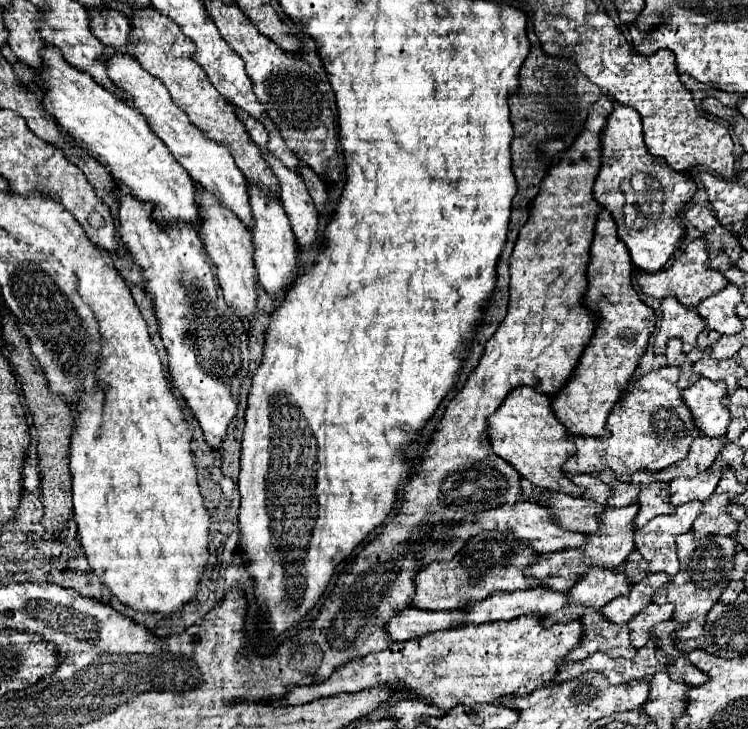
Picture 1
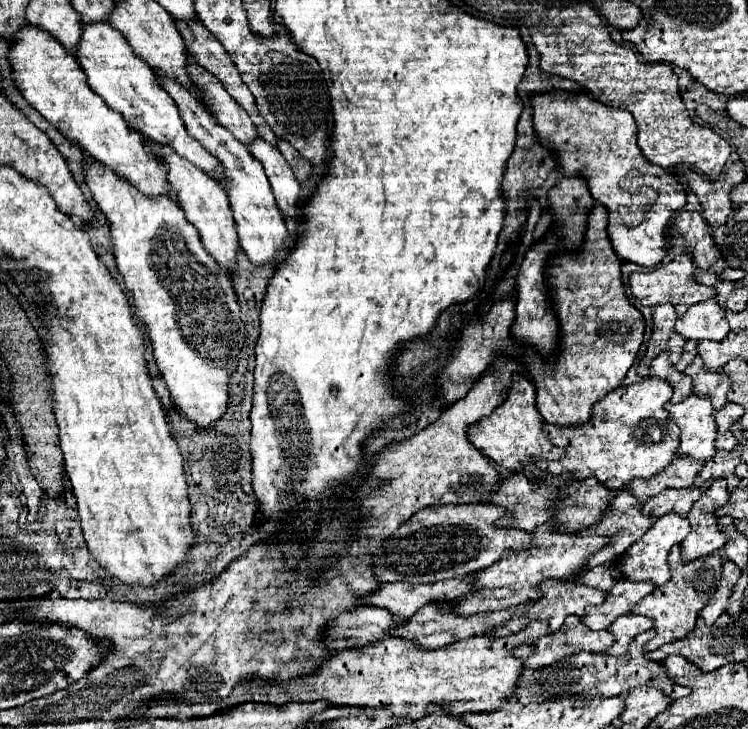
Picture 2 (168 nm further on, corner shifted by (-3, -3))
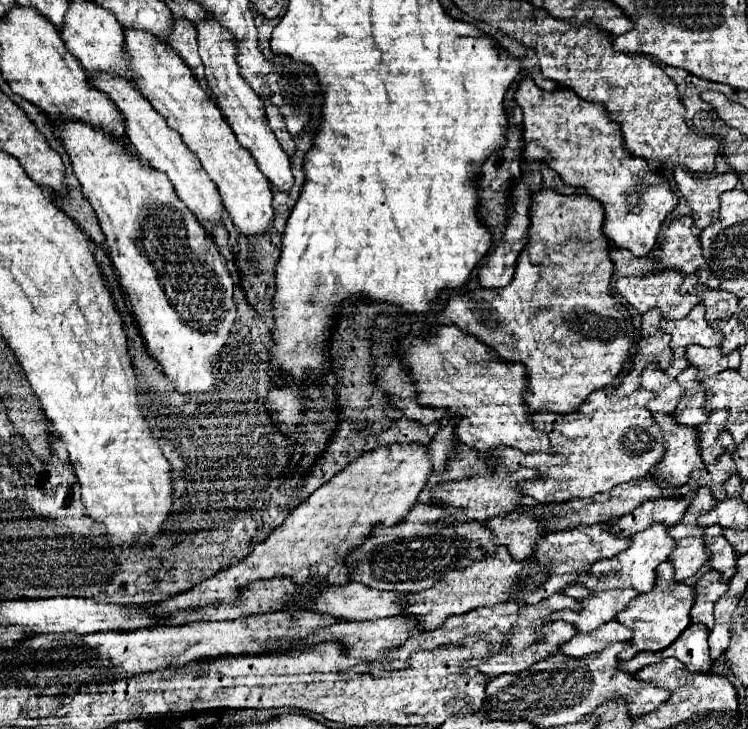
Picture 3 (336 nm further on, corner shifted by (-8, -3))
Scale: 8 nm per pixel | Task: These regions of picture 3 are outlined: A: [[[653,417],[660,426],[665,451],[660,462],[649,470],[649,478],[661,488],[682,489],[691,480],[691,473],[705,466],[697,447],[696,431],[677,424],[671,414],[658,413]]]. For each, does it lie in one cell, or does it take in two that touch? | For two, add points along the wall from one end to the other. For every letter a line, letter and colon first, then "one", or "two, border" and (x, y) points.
A: one

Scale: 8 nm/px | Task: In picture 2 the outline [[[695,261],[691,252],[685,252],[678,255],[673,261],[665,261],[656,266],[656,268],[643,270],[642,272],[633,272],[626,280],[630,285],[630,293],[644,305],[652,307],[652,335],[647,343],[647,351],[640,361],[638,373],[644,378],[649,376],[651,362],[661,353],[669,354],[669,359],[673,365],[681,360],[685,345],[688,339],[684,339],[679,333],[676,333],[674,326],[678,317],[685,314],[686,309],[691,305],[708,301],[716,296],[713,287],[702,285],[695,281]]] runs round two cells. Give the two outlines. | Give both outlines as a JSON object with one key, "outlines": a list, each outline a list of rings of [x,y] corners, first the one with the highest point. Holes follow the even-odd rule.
{"outlines":[[[[685,252],[678,255],[673,261],[665,261],[656,266],[656,268],[643,270],[642,272],[633,272],[626,280],[630,285],[630,293],[644,305],[654,307],[662,303],[672,303],[678,317],[685,314],[686,309],[690,309],[691,305],[708,301],[716,296],[713,287],[702,285],[695,281],[695,261],[691,252]]],[[[662,303],[652,307],[652,335],[647,343],[647,351],[640,361],[638,373],[644,378],[649,376],[651,362],[661,353],[669,354],[673,365],[681,360],[688,339],[676,333],[674,326],[678,319],[675,307],[670,303]]]]}

